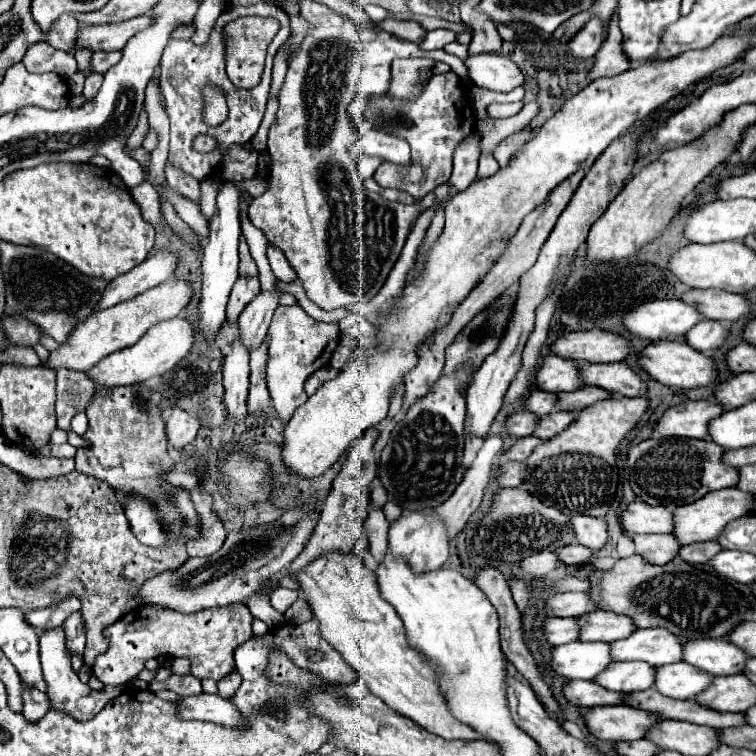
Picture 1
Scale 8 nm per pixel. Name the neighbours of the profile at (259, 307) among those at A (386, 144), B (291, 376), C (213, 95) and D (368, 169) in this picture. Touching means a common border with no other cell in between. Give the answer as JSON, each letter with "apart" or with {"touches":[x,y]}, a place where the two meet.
{"A":"apart","B":{"touches":[270,322]},"C":"apart","D":"apart"}

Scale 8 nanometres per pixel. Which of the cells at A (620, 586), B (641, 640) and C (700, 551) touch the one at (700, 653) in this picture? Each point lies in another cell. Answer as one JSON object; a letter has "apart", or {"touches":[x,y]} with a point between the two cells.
{"A":{"touches":[707,637]},"B":{"touches":[683,650]},"C":"apart"}

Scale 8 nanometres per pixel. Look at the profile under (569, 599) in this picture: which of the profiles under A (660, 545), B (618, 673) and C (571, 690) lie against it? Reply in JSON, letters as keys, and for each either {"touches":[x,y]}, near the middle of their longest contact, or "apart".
{"A":"apart","B":"apart","C":"apart"}

